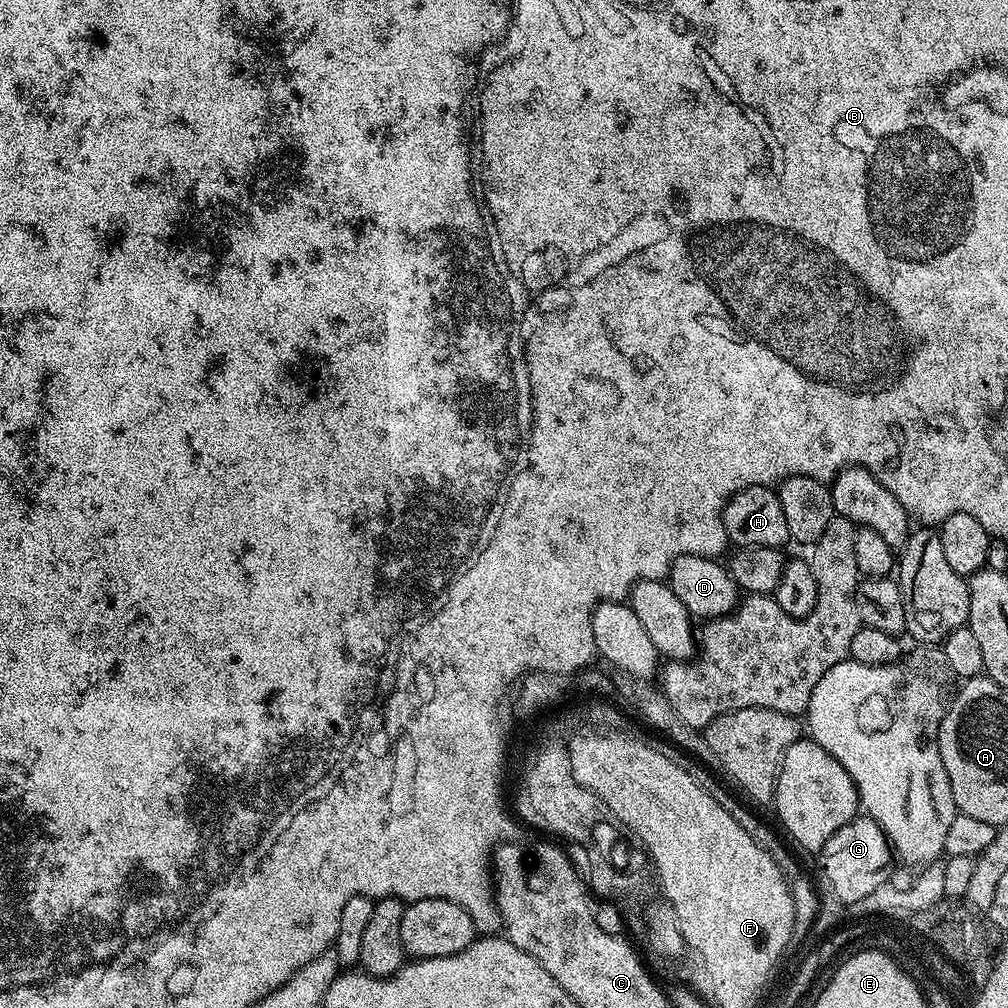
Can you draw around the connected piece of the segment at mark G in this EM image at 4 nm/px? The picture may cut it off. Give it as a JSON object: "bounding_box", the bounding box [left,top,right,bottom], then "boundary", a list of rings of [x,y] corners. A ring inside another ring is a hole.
{"bounding_box":[818,814,894,906],"boundary":[[[866,814],[857,815],[852,823],[842,826],[827,840],[818,853],[820,868],[824,871],[824,880],[828,883],[831,895],[845,906],[853,906],[866,895],[873,893],[886,880],[884,871],[888,863],[894,860],[888,836]]]}

